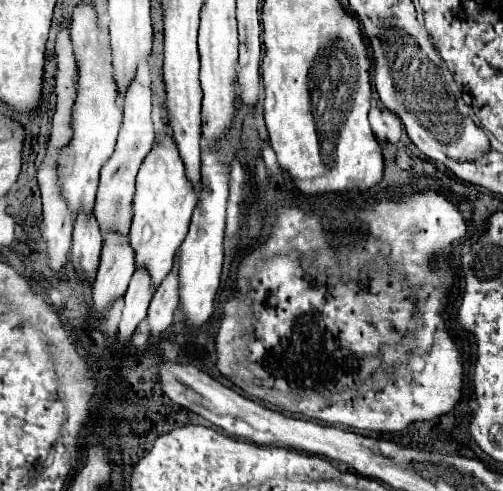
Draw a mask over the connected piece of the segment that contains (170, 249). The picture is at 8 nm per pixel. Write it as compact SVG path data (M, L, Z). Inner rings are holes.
M166 127L166 139L156 139L152 151L146 155L138 179L136 179L136 199L134 217L130 227L130 243L136 251L136 265L146 265L152 277L152 287L156 289L162 279L172 269L172 259L180 243L184 241L190 225L192 211L196 207L198 193L194 191L190 179L186 177L184 161L180 159L178 147Z

